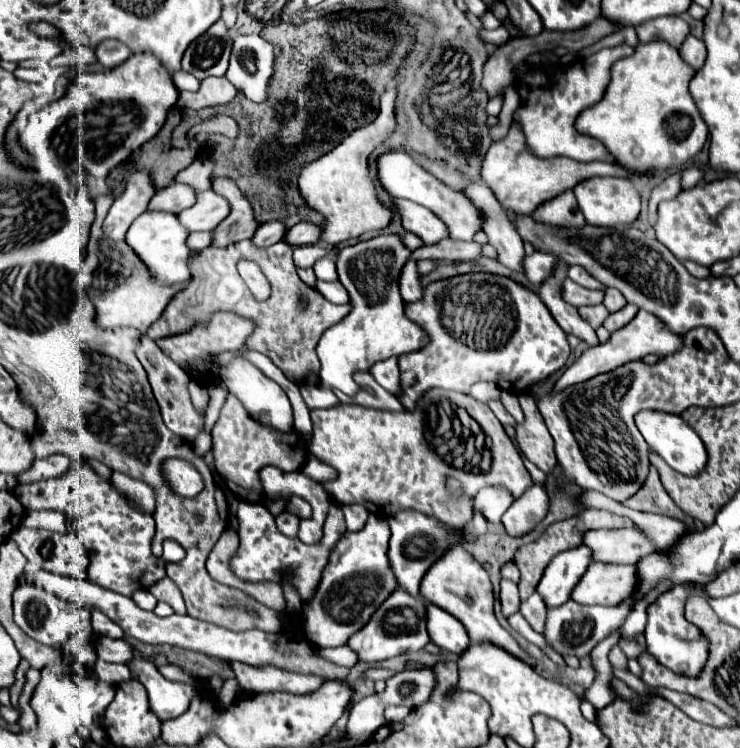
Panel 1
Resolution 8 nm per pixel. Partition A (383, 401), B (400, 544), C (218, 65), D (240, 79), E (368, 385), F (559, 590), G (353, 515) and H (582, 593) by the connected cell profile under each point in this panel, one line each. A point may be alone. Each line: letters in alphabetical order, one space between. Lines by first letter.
A E
B
C
D
F
G
H

